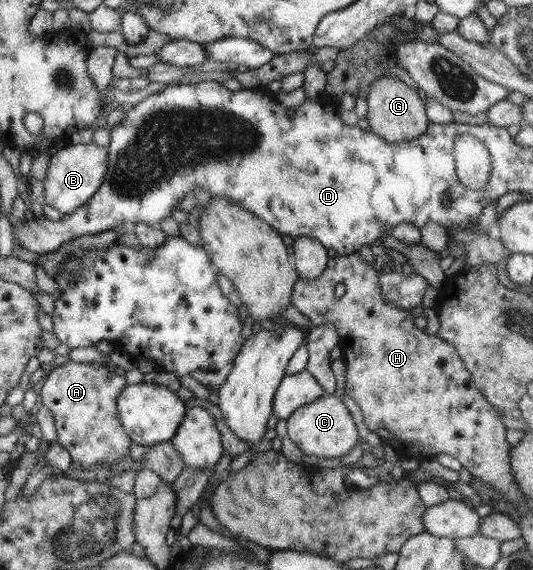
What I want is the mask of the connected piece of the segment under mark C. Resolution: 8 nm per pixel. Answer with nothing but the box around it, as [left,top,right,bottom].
[287,394,361,457]

